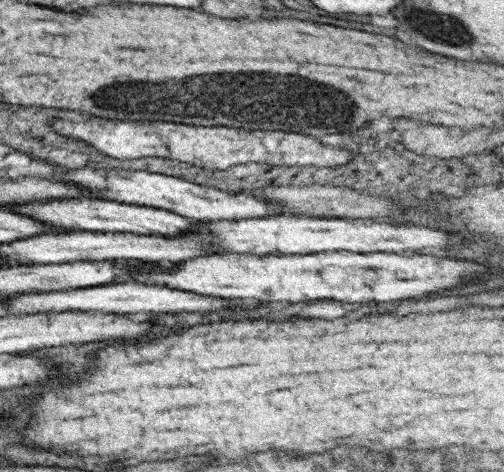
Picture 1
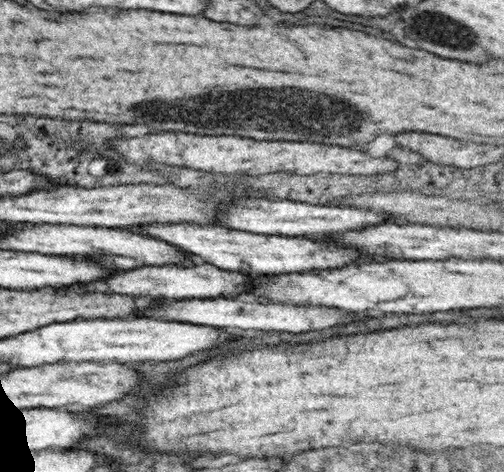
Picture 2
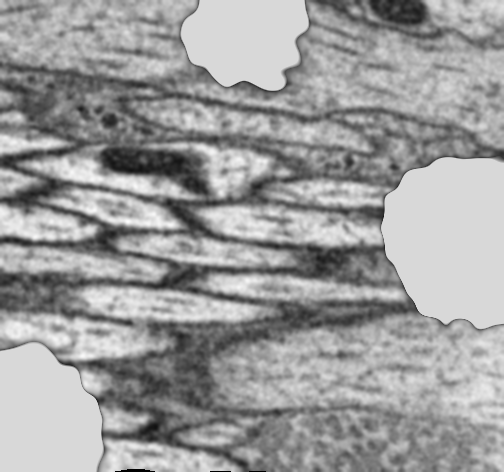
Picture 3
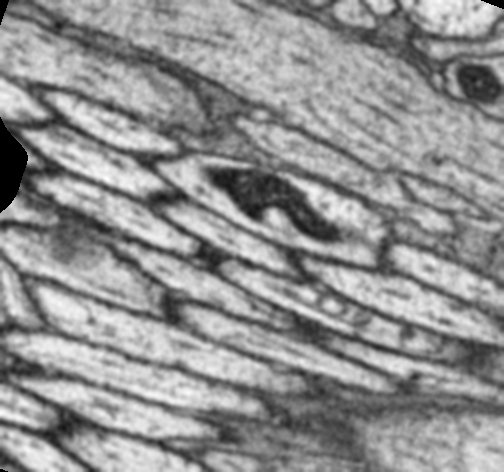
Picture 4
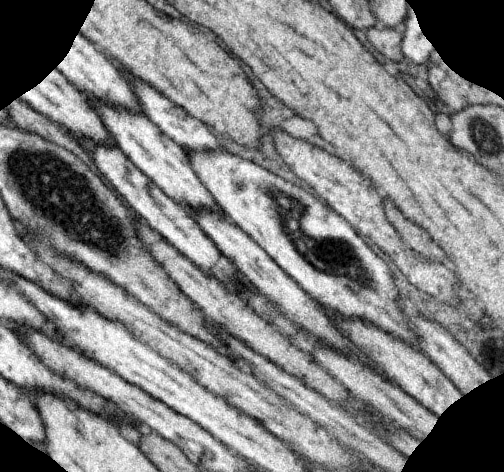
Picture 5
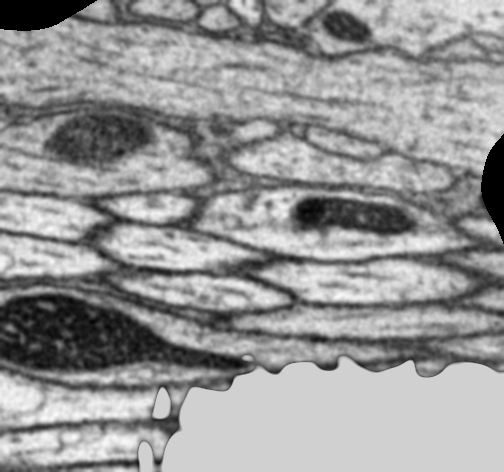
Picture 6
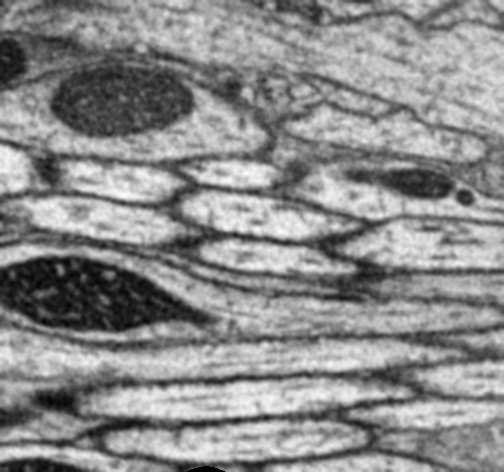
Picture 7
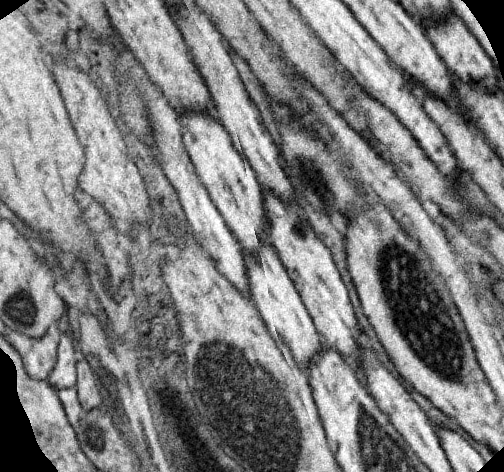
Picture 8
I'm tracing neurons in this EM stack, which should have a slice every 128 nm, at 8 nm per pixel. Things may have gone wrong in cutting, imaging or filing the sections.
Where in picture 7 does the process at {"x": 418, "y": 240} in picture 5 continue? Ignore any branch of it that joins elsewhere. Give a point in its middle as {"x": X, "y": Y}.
{"x": 358, "y": 103}

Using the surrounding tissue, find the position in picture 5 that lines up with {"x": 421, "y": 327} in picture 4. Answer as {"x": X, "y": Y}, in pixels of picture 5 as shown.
{"x": 366, "y": 361}

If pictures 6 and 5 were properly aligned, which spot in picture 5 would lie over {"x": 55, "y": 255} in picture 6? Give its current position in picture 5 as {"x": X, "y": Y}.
{"x": 107, "y": 138}

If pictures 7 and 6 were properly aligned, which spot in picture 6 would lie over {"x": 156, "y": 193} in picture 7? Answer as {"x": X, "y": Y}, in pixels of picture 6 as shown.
{"x": 138, "y": 236}

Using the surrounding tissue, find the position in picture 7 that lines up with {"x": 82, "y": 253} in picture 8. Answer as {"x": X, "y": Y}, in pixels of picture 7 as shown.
{"x": 345, "y": 63}

